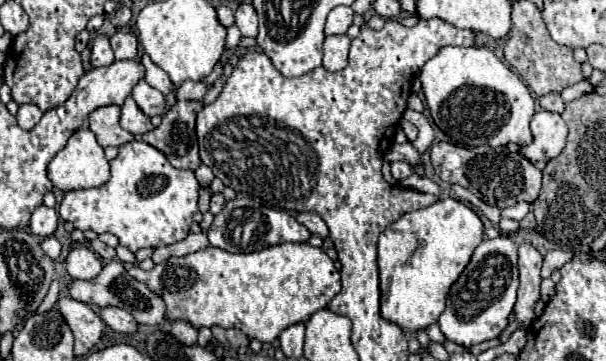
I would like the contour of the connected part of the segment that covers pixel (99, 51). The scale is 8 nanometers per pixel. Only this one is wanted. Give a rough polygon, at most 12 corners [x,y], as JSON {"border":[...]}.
{"border":[[99,34],[91,46],[91,66],[115,62],[109,38]]}

